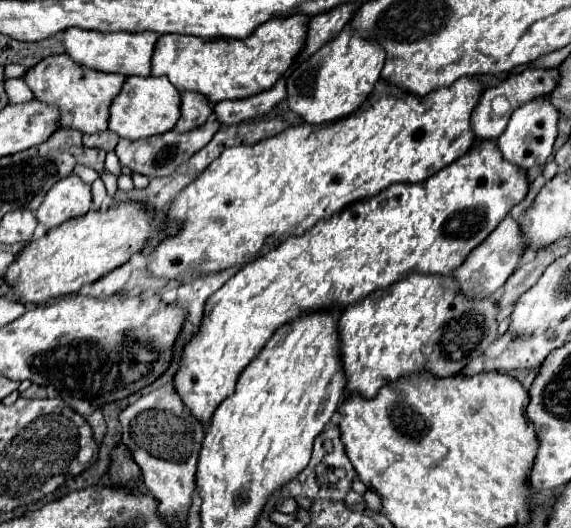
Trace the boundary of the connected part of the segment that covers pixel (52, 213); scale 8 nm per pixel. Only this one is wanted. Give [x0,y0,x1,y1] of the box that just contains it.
[36,173,92,229]

